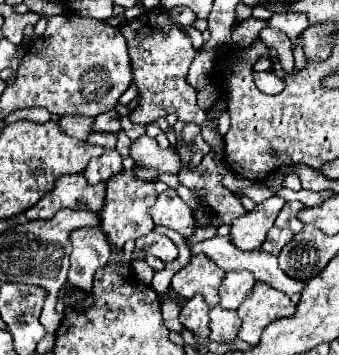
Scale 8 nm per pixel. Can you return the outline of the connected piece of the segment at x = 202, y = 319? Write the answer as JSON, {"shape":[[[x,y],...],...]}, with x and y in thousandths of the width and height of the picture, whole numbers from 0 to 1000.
{"shape":[[[575,831],[569,842],[558,842],[546,854],[546,865],[534,870],[534,887],[528,887],[528,904],[540,910],[546,927],[558,927],[575,949],[599,949],[611,955],[617,949],[617,865],[611,854],[599,848],[593,831]]]}

